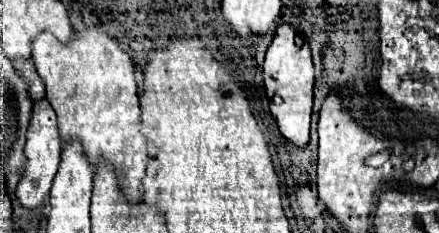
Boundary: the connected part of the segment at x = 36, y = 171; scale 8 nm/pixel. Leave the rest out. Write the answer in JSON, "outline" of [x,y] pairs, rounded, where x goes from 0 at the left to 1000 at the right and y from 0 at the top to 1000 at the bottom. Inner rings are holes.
{"outline":[[[105,421],[87,429],[87,438],[77,438],[68,541],[64,541],[64,567],[59,567],[59,635],[55,635],[59,695],[55,695],[50,773],[36,798],[36,841],[50,867],[50,884],[59,884],[64,901],[91,910],[100,893],[105,833],[114,824],[118,773],[123,773],[132,704],[137,704],[137,652],[141,652],[141,592],[132,575],[128,481]]]}

